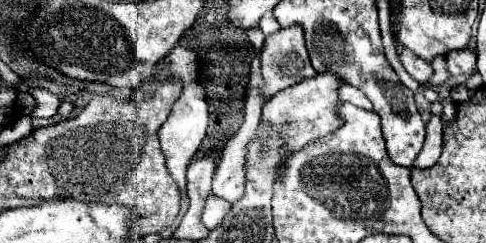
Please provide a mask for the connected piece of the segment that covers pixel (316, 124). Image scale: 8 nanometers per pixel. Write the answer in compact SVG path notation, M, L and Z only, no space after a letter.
M330 71L320 73L312 79L304 79L298 85L292 85L288 89L280 91L272 101L268 101L262 111L262 119L284 125L286 147L294 153L294 151L306 147L310 141L322 139L322 137L334 133L334 129L342 127L342 117L338 117L338 105L342 105L340 97L338 97L338 89L342 83L344 81L338 79L338 75L334 75Z

